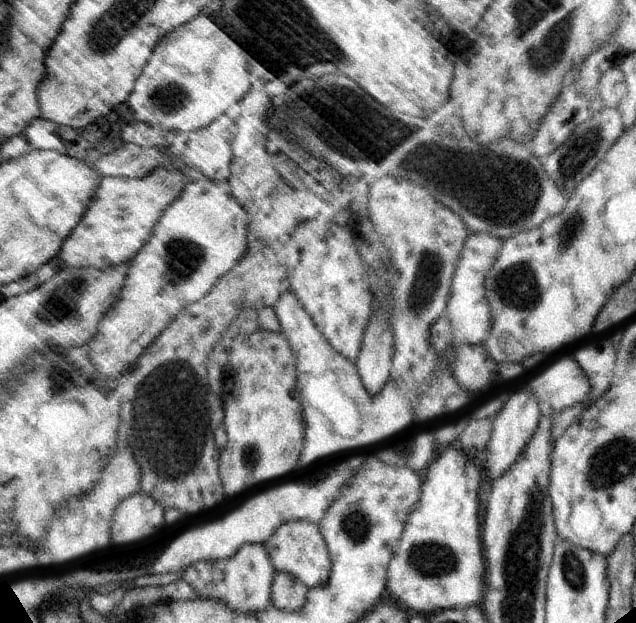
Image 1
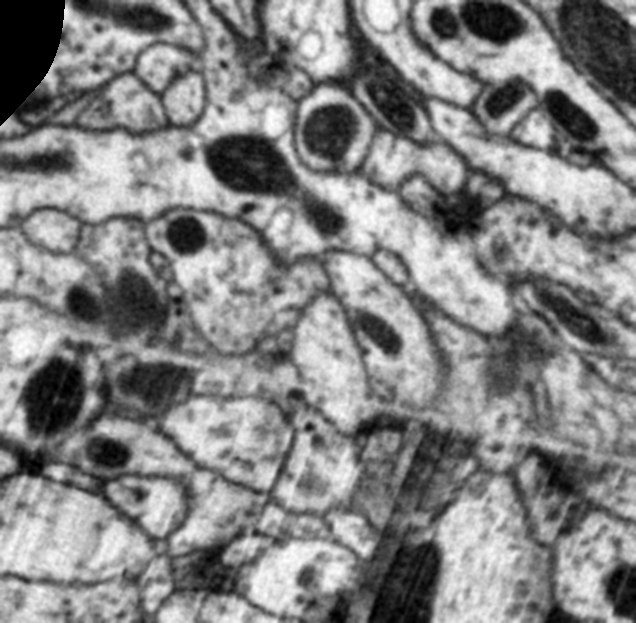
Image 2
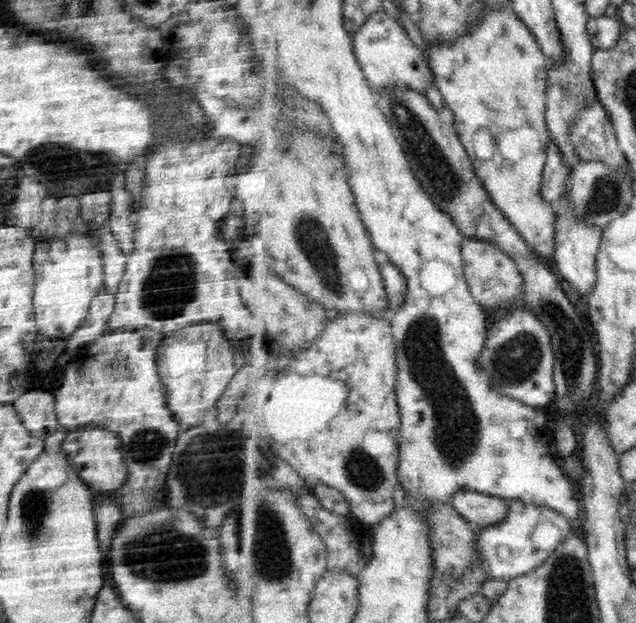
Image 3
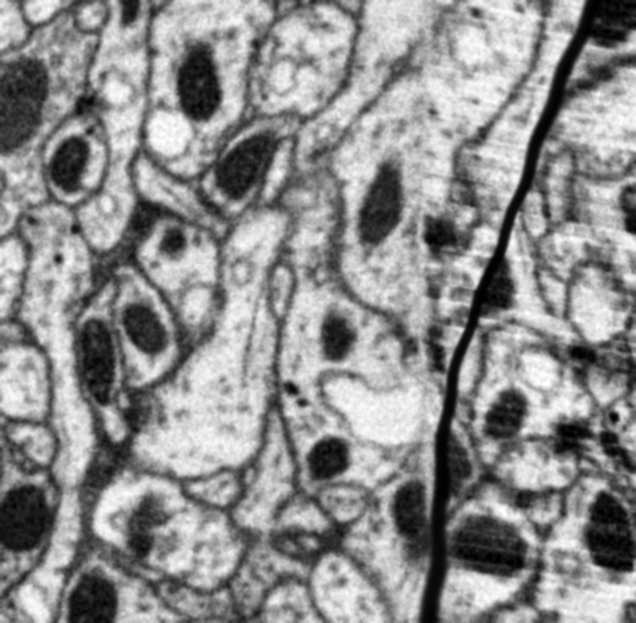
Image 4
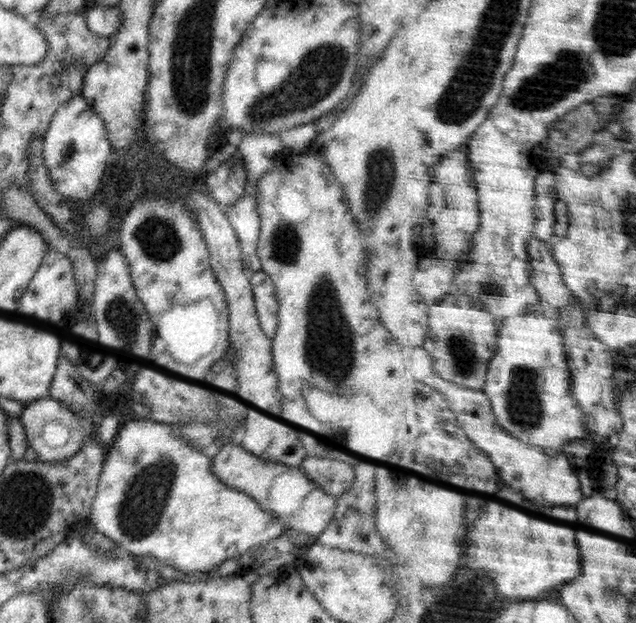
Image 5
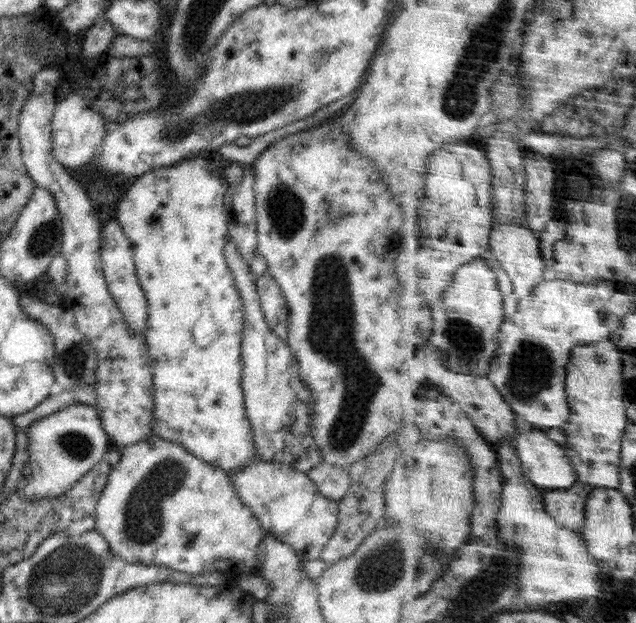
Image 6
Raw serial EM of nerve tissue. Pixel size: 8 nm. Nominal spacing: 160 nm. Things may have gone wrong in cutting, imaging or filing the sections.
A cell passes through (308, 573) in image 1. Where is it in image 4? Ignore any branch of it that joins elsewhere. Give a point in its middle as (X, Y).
(223, 489)

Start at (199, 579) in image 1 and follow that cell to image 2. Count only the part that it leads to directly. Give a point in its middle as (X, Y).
(126, 103)

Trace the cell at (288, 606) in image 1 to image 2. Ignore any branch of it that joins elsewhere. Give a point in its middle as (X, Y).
(159, 63)

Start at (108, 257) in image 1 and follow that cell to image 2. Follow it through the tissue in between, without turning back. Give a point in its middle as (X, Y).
(159, 506)

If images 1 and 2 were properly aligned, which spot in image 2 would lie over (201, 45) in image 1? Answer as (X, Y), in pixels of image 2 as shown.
(327, 605)

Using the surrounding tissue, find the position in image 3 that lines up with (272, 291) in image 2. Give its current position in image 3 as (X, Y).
(342, 382)

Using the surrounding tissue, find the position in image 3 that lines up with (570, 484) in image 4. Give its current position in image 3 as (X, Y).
(73, 480)

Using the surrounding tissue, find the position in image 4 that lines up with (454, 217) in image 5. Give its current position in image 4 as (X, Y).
(469, 213)

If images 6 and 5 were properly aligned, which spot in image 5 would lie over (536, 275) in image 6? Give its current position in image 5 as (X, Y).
(535, 278)

